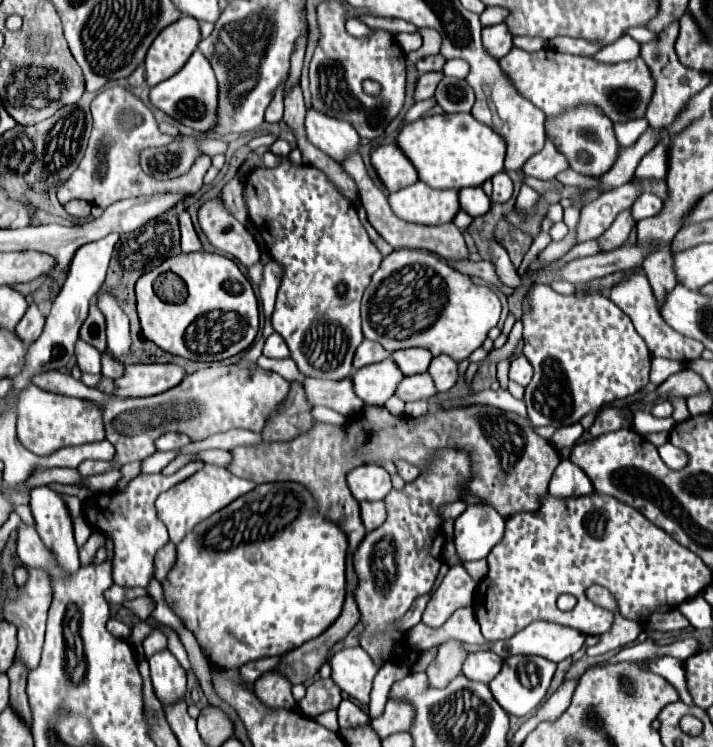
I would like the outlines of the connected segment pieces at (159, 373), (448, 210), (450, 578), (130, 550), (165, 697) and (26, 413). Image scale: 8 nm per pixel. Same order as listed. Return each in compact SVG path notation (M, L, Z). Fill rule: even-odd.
M133 363L115 379L115 397L149 397L159 395L185 377L185 369L173 363Z
M423 181L405 187L389 195L389 205L393 213L407 221L419 225L443 225L453 221L459 211L455 189L431 189Z
M461 565L451 567L443 583L427 603L423 623L429 627L439 627L453 615L455 609L473 605L477 585L477 582L471 581L471 577Z
M189 463L173 475L142 474L140 473L127 487L115 489L113 493L95 493L83 503L83 517L93 527L99 529L113 541L113 583L121 587L147 587L149 579L153 577L153 557L155 553L169 541L167 529L163 521L157 517L155 499L159 493L171 489L173 485L181 483L183 479L191 477L203 463Z
M161 651L149 659L151 665L151 681L155 695L163 703L163 707L175 705L177 701L185 699L187 691L187 677L185 669L177 663L171 651Z
M29 385L17 401L17 437L35 455L51 455L61 447L75 447L105 439L103 409L87 399L55 395Z

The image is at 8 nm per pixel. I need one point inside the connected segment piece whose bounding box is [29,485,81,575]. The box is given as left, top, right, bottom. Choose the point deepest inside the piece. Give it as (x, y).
(51, 515)

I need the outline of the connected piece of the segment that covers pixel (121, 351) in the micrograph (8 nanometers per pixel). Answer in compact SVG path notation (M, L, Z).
M99 293L97 305L107 323L107 349L113 353L113 357L125 357L131 349L127 315L117 305L117 299L111 293Z

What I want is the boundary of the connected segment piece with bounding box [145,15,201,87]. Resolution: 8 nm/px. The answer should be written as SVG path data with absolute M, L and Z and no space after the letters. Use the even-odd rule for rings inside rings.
M185 15L163 29L163 33L159 33L159 37L151 43L145 57L147 85L155 87L163 79L175 75L187 63L199 41L199 21L193 17Z

